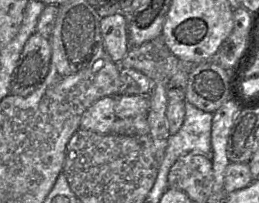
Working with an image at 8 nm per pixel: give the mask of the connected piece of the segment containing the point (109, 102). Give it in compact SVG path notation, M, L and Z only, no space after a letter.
M105 96L94 102L82 115L80 128L100 134L111 133L117 119L115 114L116 97Z

